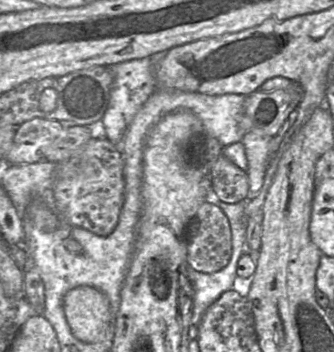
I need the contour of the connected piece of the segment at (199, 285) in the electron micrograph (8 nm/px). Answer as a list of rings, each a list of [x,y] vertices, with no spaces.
[[[243,253],[231,256],[228,265],[214,273],[202,273],[194,270],[190,265],[185,267],[193,289],[193,313],[191,325],[200,323],[206,310],[226,291],[232,290],[237,277],[238,261]]]

